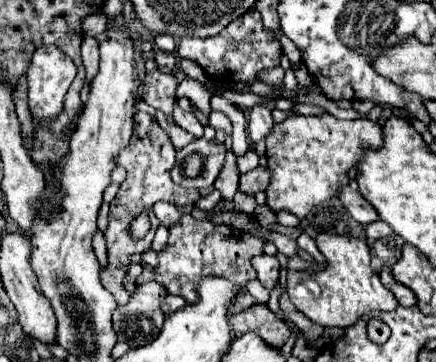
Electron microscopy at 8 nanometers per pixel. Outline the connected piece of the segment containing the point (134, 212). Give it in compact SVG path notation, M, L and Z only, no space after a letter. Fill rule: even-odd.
M135 114L135 126L133 126L133 136L129 146L117 156L117 162L127 170L127 178L125 182L119 186L119 192L115 196L115 200L111 202L111 214L109 214L109 228L105 232L105 240L107 240L107 256L109 256L109 268L101 270L101 282L103 286L117 298L117 304L123 306L127 304L127 300L131 298L127 290L123 290L123 280L127 276L127 268L131 264L131 256L137 252L147 252L151 248L151 240L155 236L155 230L159 226L159 220L153 216L151 206L159 200L171 202L171 204L195 204L199 200L199 192L195 190L187 190L187 188L179 188L173 180L171 180L171 168L175 164L175 148L167 136L167 132L163 132L163 128L159 128L157 120L151 114ZM147 212L151 218L151 230L145 238L133 238L131 236L131 222L139 216Z

